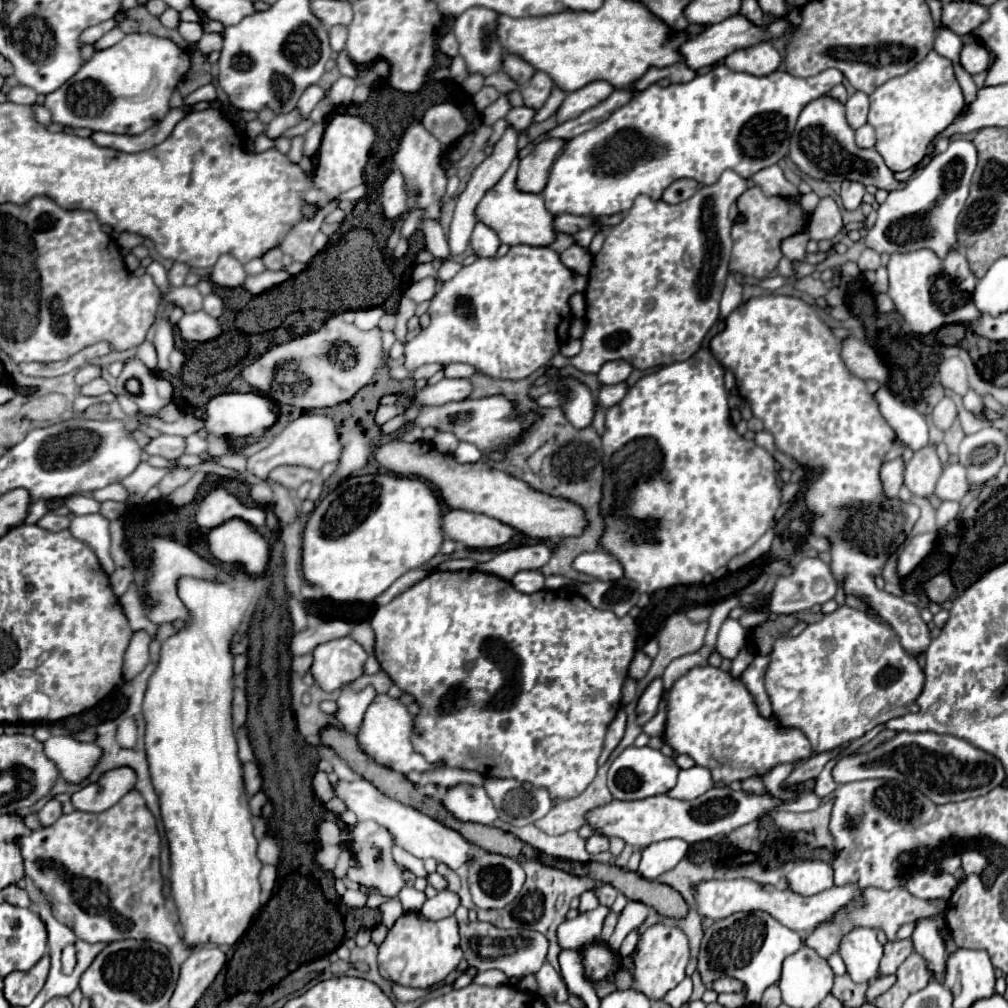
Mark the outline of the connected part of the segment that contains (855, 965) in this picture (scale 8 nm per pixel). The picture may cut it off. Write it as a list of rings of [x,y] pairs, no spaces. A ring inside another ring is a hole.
[[[855,928],[849,932],[839,948],[839,954],[853,982],[863,984],[879,976],[883,946],[879,944],[877,932],[873,928]]]

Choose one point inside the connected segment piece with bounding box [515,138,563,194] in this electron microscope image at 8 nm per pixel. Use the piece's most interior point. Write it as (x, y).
(533, 174)

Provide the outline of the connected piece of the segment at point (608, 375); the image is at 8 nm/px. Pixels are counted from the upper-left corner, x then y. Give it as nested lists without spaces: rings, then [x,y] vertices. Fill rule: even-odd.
[[[613,360],[613,362],[603,364],[597,378],[601,384],[617,384],[617,382],[627,380],[631,370],[633,370],[633,366],[627,360]]]

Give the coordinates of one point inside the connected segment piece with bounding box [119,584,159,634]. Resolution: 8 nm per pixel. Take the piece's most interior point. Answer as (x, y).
(137, 620)

